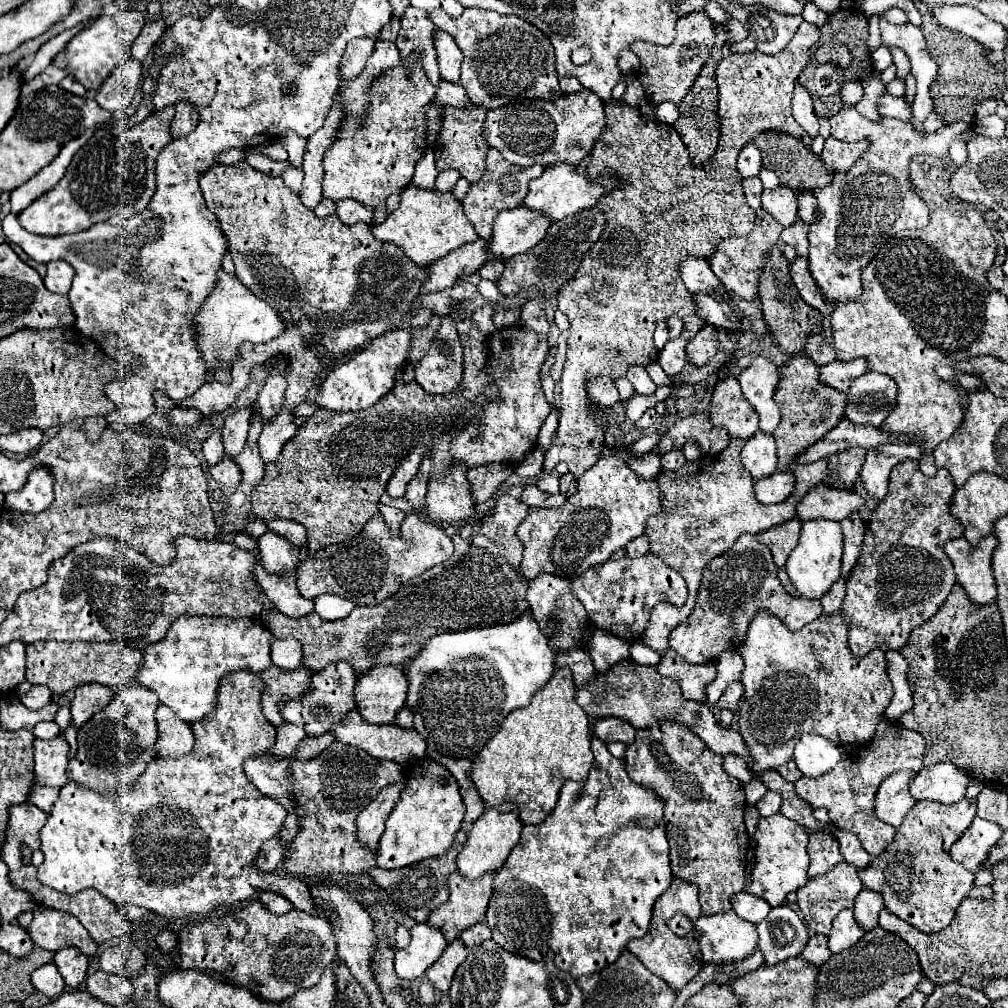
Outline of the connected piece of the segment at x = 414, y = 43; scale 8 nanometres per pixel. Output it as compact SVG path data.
M409 6L405 14L401 16L401 30L397 36L397 48L401 50L401 58L409 62L411 52L419 50L423 62L423 68L427 72L427 78L437 86L439 84L439 68L435 62L435 48L431 46L431 34L433 34L433 22L425 16L425 10Z

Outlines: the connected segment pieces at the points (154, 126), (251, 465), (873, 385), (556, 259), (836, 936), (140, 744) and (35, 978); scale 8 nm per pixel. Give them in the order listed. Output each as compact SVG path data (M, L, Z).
M167 106L163 110L151 112L141 124L121 130L121 128L107 128L99 130L71 160L65 176L43 196L39 196L33 204L29 204L21 214L19 214L19 224L33 234L43 234L43 236L55 236L55 234L73 234L79 230L87 230L97 222L109 220L113 216L131 216L149 204L153 192L155 192L155 158L157 154L171 142L169 126L175 114L175 106Z
M255 408L253 414L251 414L251 428L249 428L245 450L243 450L243 454L239 454L235 458L235 462L237 462L237 466L241 468L241 474L243 474L243 484L255 486L263 478L265 464L259 458L259 446L257 446L257 438L261 434L261 430L263 430L263 422L261 422L259 410Z
M865 372L855 378L845 398L845 418L859 426L881 426L889 410L895 408L897 386L887 374Z
M597 206L583 210L575 216L567 216L559 222L553 222L547 236L543 238L543 242L539 242L539 246L535 246L535 250L505 260L503 276L497 280L499 292L505 296L519 294L525 290L535 290L543 296L557 294L561 286L565 286L573 278L583 254L601 238L605 228L607 228L607 218L603 210Z
M849 908L841 910L835 920L833 920L833 928L829 934L829 944L831 944L831 952L841 952L849 946L853 946L861 936L863 936L863 928L855 922L853 912Z
M129 686L119 690L111 702L77 730L77 758L69 762L67 776L71 782L99 790L119 792L125 784L135 784L139 774L155 758L157 722L155 710L159 706L157 694L143 686Z
M53 962L37 968L31 974L31 982L33 982L35 990L43 992L49 998L57 998L57 996L61 996L65 992L65 982L59 976L59 970L57 970L57 966Z

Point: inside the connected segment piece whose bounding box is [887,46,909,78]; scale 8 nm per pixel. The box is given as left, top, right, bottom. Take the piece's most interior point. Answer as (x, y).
(901, 60)

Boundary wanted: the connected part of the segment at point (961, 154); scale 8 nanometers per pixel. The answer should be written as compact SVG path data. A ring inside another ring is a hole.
M959 140L953 144L953 164L955 166L963 166L967 162L968 153L967 148L965 148L965 142Z

